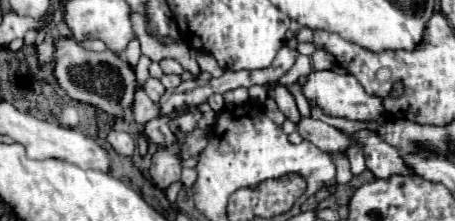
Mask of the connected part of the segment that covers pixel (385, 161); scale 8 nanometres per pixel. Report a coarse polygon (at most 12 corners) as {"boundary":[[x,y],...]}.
{"boundary":[[372,131],[350,137],[364,145],[376,179],[414,175],[398,149]]}

